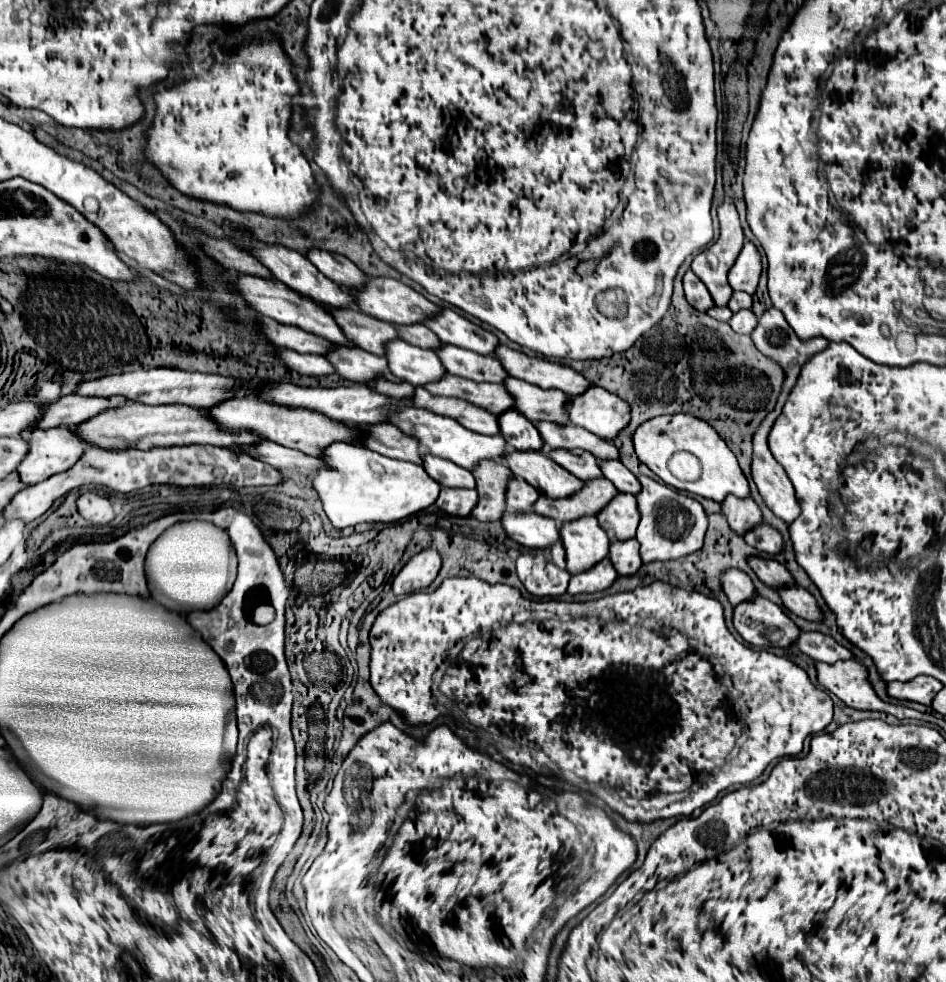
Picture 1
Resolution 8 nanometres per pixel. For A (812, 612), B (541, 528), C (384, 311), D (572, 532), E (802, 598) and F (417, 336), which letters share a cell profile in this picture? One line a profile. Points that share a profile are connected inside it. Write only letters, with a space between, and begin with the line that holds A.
A E
B
C
D
F

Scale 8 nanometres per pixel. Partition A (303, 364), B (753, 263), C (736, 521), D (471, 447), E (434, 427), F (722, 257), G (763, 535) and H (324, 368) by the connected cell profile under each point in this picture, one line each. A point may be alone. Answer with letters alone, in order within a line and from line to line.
A H
B
C
D E
F
G

